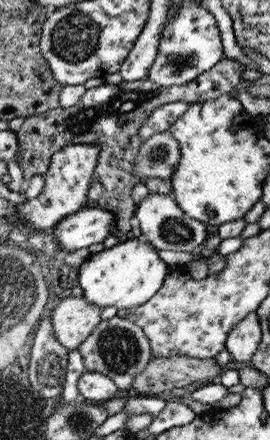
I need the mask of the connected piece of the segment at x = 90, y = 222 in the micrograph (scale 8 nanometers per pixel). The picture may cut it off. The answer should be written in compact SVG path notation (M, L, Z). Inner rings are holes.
M85 207L61 220L56 225L53 235L59 241L59 247L61 249L67 249L67 251L73 252L75 249L87 250L91 244L103 242L107 236L112 235L111 232L115 228L117 228L117 215L115 215L115 212L107 209Z

